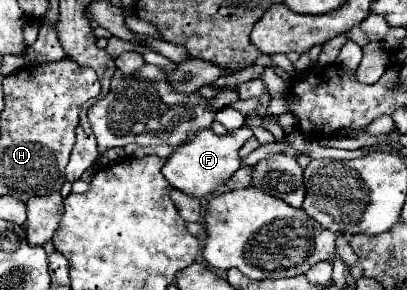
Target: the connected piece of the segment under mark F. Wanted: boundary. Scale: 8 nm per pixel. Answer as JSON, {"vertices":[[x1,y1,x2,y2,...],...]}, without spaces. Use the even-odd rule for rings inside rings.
{"vertices":[[211,127,201,129,193,139,183,141,179,147,175,147,175,151,167,157,163,165,163,175,175,189,181,189,183,193,193,197,205,197,221,187,241,167,239,149,251,135,253,131,249,127,241,127,235,133,225,135,215,135]]}

